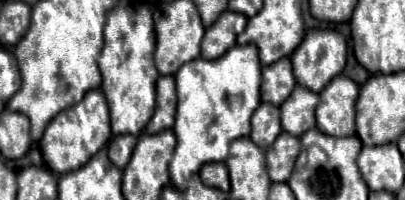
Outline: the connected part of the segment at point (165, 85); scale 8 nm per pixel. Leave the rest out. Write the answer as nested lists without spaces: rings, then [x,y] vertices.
[[[160,76],[156,82],[156,110],[150,118],[146,132],[156,134],[156,130],[172,128],[176,114],[176,82],[174,76]]]

